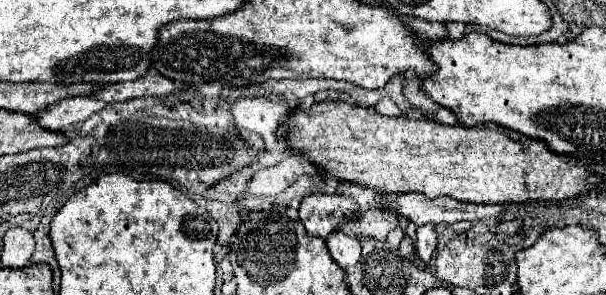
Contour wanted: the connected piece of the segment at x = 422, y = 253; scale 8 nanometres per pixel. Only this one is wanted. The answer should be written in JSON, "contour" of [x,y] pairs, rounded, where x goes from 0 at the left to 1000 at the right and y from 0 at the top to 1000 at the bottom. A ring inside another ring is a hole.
{"contour":[[[700,759],[700,766],[690,773],[690,793],[686,793],[686,854],[700,888],[713,881],[716,847],[719,847],[719,814],[723,814],[723,793],[719,793],[716,759]]]}

